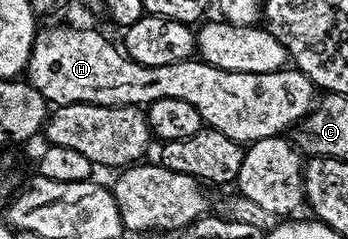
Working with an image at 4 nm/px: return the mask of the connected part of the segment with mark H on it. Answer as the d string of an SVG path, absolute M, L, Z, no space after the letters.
M45 27L33 38L33 48L27 60L27 82L43 96L46 104L90 103L112 107L141 107L159 101L163 97L176 97L187 101L199 112L202 124L214 127L223 137L248 145L260 139L272 139L296 128L301 120L313 110L319 89L296 69L282 69L271 73L235 73L213 67L199 57L175 61L171 65L139 65L130 59L120 46L117 47L105 35L89 27Z

